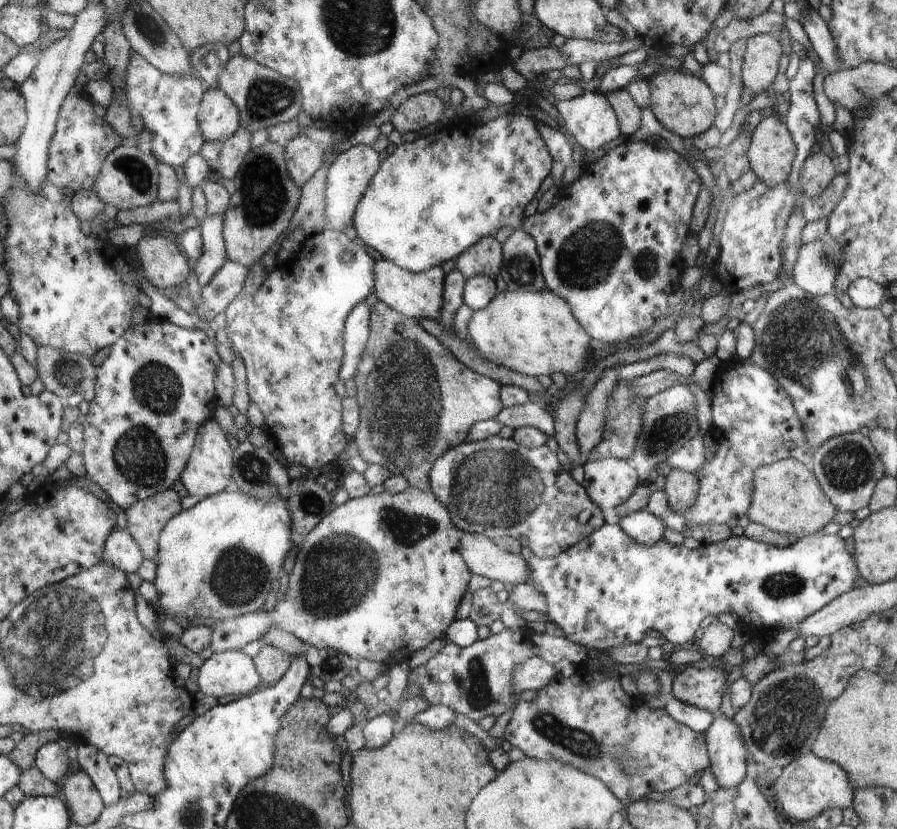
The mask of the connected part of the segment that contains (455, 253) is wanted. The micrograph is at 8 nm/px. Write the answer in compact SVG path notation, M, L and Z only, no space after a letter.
M510 112L506 114L506 116L502 115L499 118L494 118L494 120L488 120L488 122L467 123L466 126L456 128L454 131L441 128L436 133L420 136L418 140L414 140L412 143L404 142L399 146L391 147L386 154L384 162L380 164L378 172L374 174L370 185L366 188L366 192L364 192L358 204L353 227L356 229L358 237L360 237L367 246L374 248L374 250L382 254L384 259L394 261L399 268L406 269L409 272L424 273L435 268L437 265L442 265L443 262L449 260L456 262L459 257L467 250L470 250L473 245L479 243L480 240L493 236L503 227L509 227L513 232L522 227L524 208L526 208L528 202L536 196L538 188L542 186L544 178L550 174L550 168L552 168L550 150L546 148L547 144L544 144L544 142L539 128L536 128L536 124L534 124L534 119L530 120L530 118L528 118L528 113L516 115Z

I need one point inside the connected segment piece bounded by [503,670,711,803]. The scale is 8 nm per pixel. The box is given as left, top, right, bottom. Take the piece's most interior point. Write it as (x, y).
(587, 720)

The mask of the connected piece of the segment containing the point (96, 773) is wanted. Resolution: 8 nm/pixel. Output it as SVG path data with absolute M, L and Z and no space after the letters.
M78 744L77 764L95 781L106 807L116 806L124 798L118 774L108 762L108 755L96 746Z

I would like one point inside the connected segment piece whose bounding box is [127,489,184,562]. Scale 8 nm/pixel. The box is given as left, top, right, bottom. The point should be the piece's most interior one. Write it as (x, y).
(148, 519)

